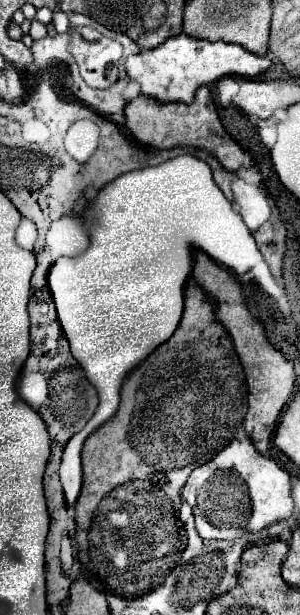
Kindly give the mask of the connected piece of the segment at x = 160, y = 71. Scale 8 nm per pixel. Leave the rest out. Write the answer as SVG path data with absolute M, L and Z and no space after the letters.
M185 33L165 39L155 49L141 51L137 55L127 57L127 75L135 79L141 87L143 95L149 95L157 101L183 101L191 103L197 87L205 83L215 83L227 75L241 75L241 77L257 77L271 67L271 59L255 55L241 45L225 43L225 41L207 41L195 39Z

